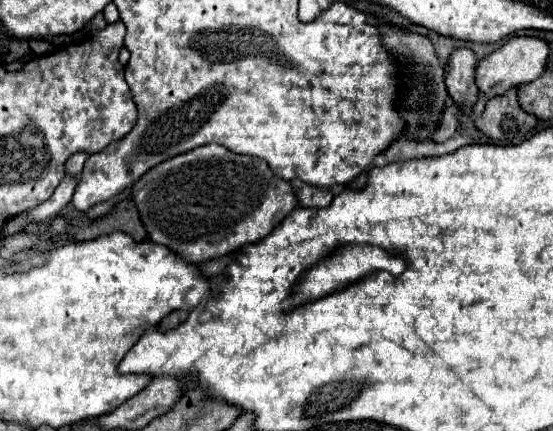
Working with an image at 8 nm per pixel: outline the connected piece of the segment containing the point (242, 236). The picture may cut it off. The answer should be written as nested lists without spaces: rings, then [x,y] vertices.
[[[218,143],[200,145],[192,151],[162,161],[162,165],[156,165],[144,177],[140,177],[138,183],[134,183],[132,199],[138,205],[150,241],[174,249],[182,259],[190,263],[212,261],[234,253],[244,245],[258,243],[270,235],[272,229],[282,223],[282,219],[298,205],[290,181],[276,177],[266,161],[248,155],[236,155]]]

